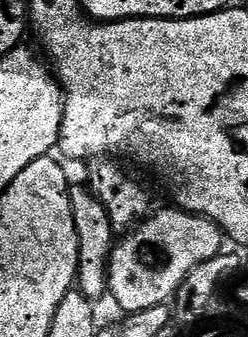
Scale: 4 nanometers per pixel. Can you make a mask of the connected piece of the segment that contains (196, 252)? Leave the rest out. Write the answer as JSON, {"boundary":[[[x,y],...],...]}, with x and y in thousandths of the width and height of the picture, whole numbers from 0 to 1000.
{"boundary":[[[718,611],[685,614],[657,617],[645,629],[613,626],[589,653],[532,674],[500,697],[516,700],[500,712],[492,703],[448,739],[448,774],[431,792],[431,861],[444,887],[464,887],[500,914],[500,929],[601,920],[601,908],[649,908],[677,899],[786,789],[843,777],[903,745],[907,691],[899,680],[879,677],[843,647],[790,641],[778,629],[746,629]]]}

